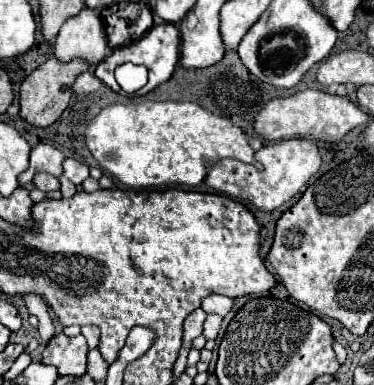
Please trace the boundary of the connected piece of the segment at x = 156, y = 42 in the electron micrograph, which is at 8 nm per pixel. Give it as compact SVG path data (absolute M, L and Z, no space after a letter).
M159 24L159 26L153 26L153 28L147 30L147 34L145 34L143 38L139 38L137 42L131 42L131 44L127 44L127 46L115 48L113 54L107 56L107 58L95 68L95 76L97 76L103 84L107 84L113 92L119 94L119 84L115 82L113 72L115 72L117 66L121 66L121 64L125 64L125 62L143 64L143 66L147 66L147 70L149 70L149 82L136 92L137 96L146 95L151 92L153 88L157 88L159 84L167 82L167 80L171 78L171 74L173 74L177 62L179 62L179 30L177 30L177 26L175 26L175 24Z

